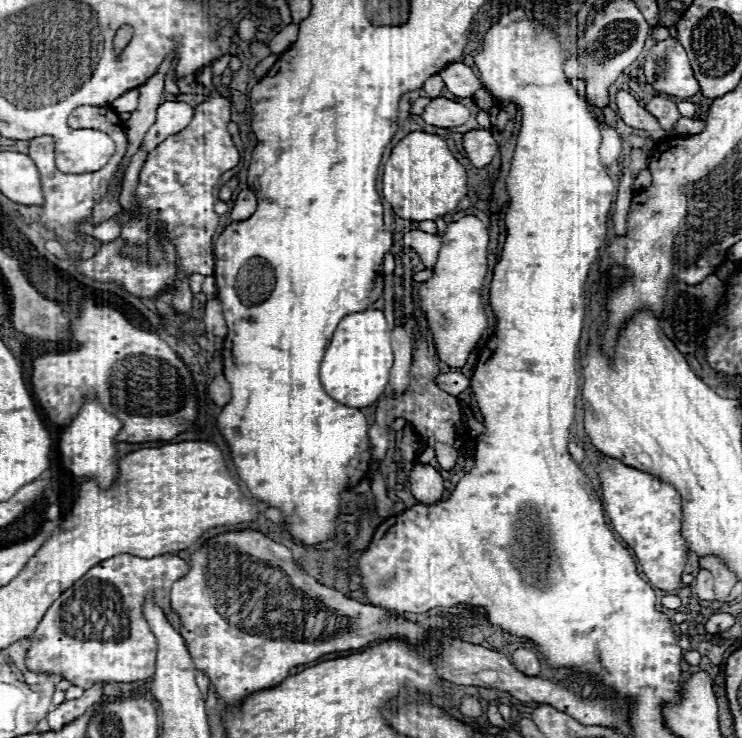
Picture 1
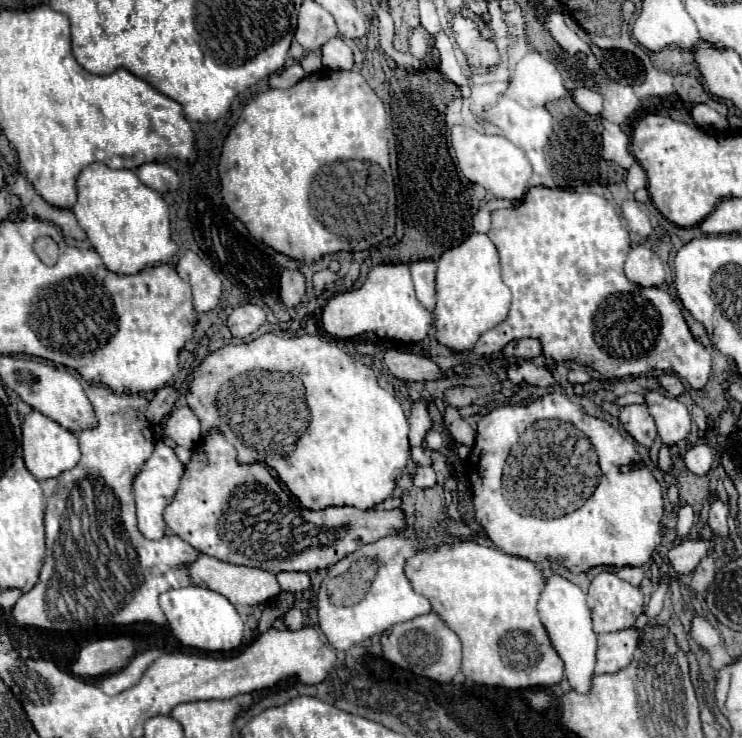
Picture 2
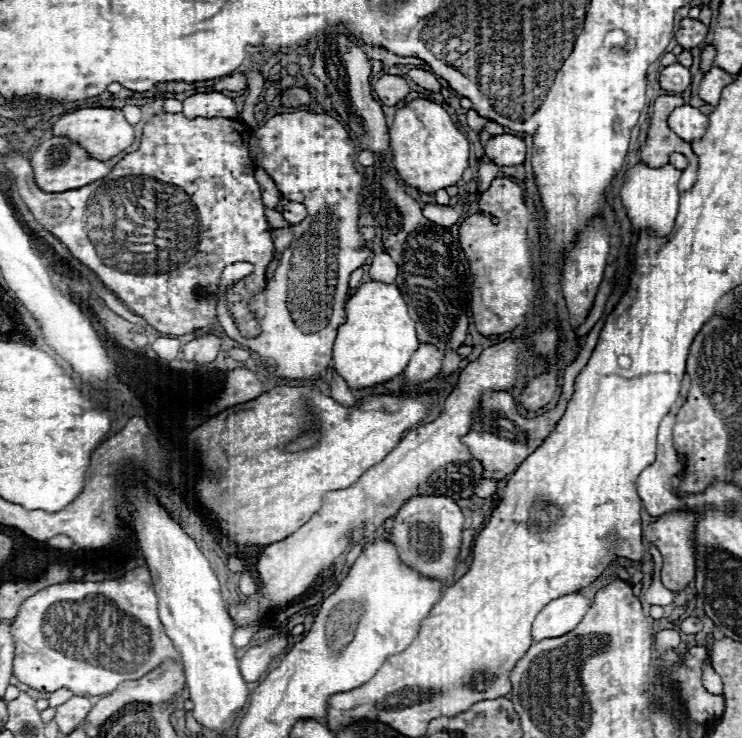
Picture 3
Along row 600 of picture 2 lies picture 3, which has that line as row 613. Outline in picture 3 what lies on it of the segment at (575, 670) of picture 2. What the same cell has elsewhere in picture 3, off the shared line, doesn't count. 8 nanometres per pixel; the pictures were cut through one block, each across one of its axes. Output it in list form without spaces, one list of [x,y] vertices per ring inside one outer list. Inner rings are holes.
[[[582,592],[564,594],[548,602],[534,620],[534,626],[532,626],[534,642],[544,638],[558,638],[562,634],[572,632],[586,616],[590,602],[592,600],[586,598]]]

